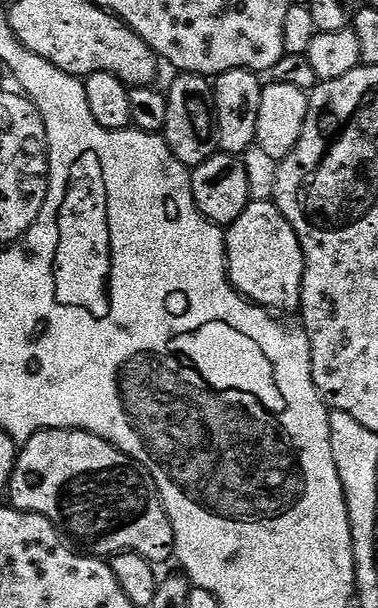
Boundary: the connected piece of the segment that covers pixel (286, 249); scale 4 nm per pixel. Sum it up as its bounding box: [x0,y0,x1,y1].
[226,200,305,313]

